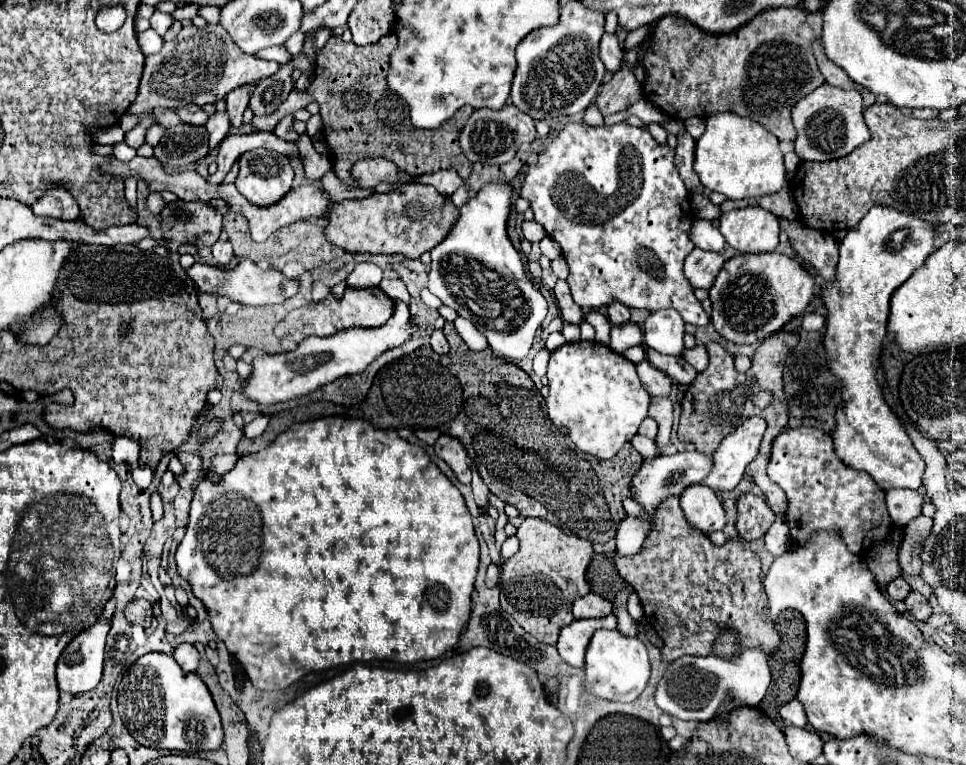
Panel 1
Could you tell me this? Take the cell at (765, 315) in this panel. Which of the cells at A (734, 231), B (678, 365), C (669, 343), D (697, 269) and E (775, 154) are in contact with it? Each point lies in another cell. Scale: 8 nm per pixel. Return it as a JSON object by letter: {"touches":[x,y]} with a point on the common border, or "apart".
{"A":{"touches":[756,252]},"B":"apart","C":"apart","D":{"touches":[716,276]},"E":"apart"}

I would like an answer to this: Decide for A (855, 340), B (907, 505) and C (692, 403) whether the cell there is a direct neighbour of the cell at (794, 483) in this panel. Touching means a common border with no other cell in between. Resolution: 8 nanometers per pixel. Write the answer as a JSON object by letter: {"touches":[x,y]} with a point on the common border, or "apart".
{"A":{"touches":[855,468]},"B":{"touches":[887,510]},"C":{"touches":[770,477]}}

